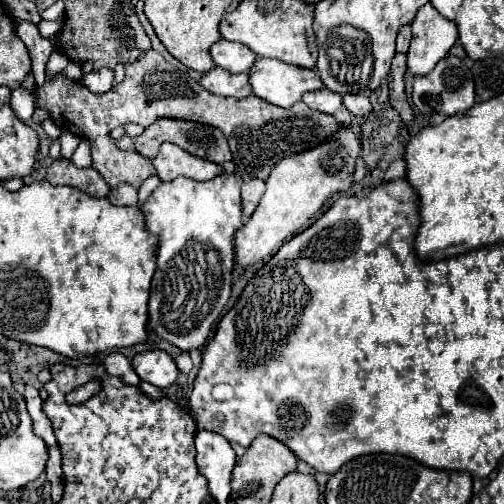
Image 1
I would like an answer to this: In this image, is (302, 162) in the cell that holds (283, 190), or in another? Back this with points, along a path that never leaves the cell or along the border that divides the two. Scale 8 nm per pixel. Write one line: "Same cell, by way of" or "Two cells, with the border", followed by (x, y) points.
Same cell, by way of (303, 180)

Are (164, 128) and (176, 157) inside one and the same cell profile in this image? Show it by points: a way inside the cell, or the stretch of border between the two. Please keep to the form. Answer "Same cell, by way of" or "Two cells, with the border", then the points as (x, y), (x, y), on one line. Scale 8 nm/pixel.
Two cells, with the border (152, 160), (157, 156), (159, 147), (163, 143), (169, 142), (178, 145), (191, 155), (207, 159), (207, 161), (212, 161), (217, 165), (222, 165)

